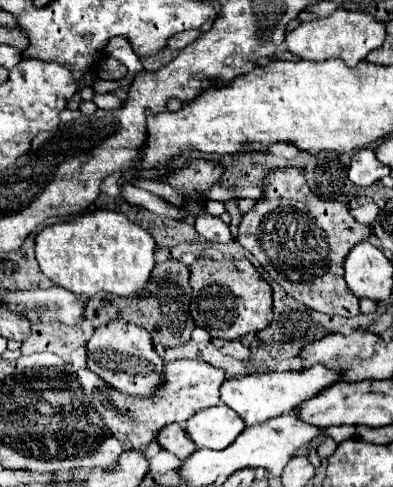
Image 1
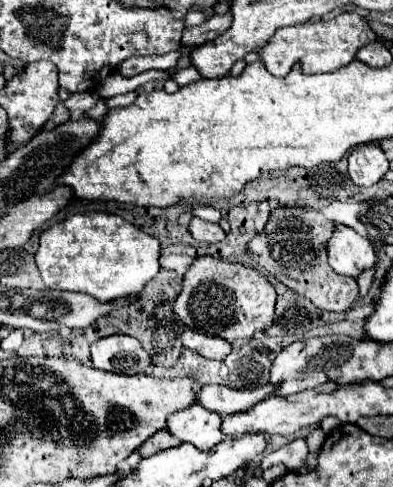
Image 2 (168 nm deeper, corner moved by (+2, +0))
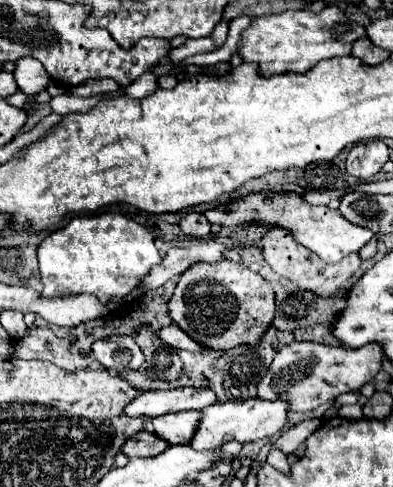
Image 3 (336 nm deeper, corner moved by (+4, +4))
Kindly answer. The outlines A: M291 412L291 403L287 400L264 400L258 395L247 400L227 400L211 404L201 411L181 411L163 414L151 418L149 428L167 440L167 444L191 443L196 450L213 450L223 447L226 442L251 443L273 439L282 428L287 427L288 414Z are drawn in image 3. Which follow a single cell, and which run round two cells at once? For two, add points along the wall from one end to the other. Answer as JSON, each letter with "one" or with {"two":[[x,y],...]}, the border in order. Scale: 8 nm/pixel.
{"A":{"two":[[201,411],[198,427],[190,440],[191,442]]}}

